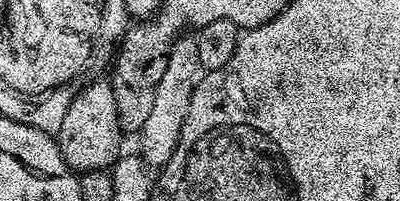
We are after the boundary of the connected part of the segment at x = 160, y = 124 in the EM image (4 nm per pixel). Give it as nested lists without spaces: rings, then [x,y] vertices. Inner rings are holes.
[[[181,35],[177,37],[172,50],[168,53],[166,71],[162,71],[162,79],[154,87],[154,107],[146,118],[146,123],[138,131],[140,137],[139,156],[149,167],[163,167],[172,158],[178,139],[182,135],[182,123],[186,123],[186,111],[190,111],[192,92],[196,90],[202,70],[198,63],[198,43],[195,36]]]

